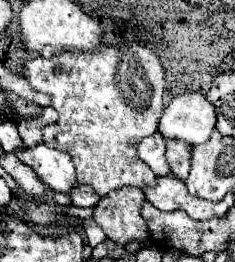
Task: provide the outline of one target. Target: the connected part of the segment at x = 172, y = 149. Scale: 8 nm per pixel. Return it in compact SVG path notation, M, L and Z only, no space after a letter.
M167 141L167 163L171 167L171 173L181 181L185 181L189 175L189 149L191 147L183 141Z

